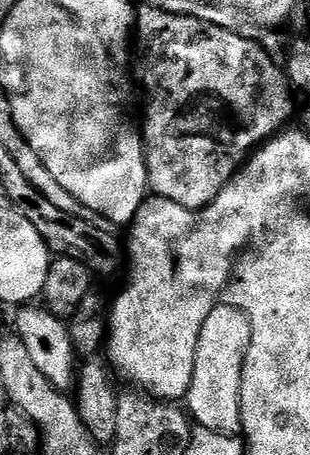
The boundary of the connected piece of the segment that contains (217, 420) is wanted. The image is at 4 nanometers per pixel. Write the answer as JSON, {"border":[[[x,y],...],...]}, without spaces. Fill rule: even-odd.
{"border":[[[216,307],[206,317],[198,337],[194,381],[186,396],[187,414],[199,426],[233,437],[241,434],[243,363],[252,345],[251,333],[249,315],[236,307]]]}

